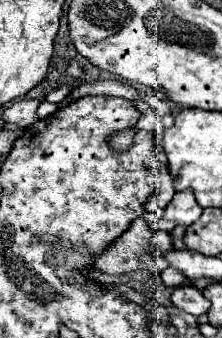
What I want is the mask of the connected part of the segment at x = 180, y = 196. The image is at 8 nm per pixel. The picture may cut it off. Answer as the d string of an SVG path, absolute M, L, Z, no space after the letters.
M175 192L173 200L169 202L169 206L165 210L167 220L177 220L179 224L185 224L185 226L197 222L201 214L203 214L203 210L195 202L193 192Z

